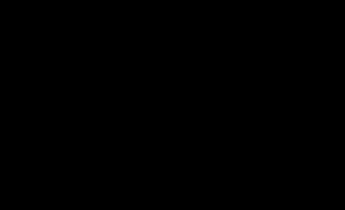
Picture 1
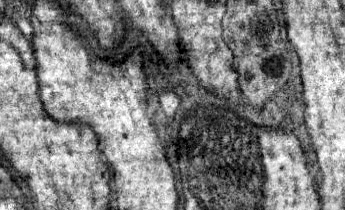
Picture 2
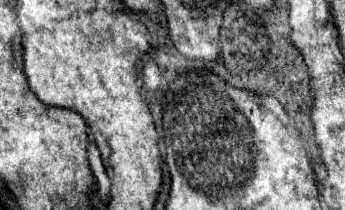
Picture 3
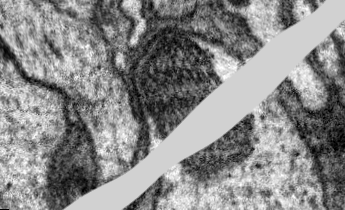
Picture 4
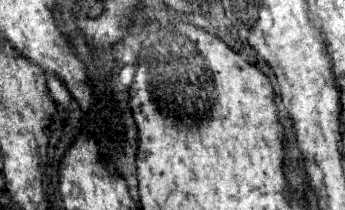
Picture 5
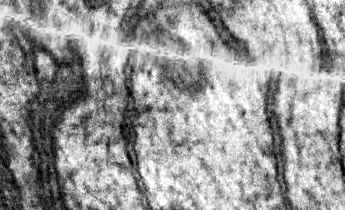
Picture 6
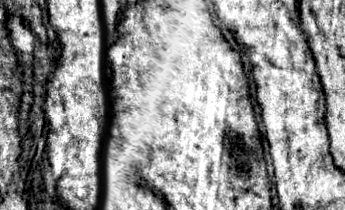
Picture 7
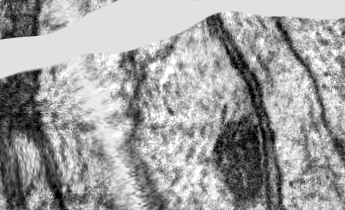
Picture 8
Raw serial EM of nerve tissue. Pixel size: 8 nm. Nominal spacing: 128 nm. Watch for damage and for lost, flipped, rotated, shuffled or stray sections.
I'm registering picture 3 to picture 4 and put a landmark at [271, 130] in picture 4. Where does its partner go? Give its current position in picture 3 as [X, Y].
[260, 116]

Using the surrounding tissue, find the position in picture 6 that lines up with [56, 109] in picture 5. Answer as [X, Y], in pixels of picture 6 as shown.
[64, 110]

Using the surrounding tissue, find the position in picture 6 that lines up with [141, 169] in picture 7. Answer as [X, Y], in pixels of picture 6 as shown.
[164, 178]

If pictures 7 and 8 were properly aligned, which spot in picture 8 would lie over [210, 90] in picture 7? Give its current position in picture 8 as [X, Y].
[219, 111]

